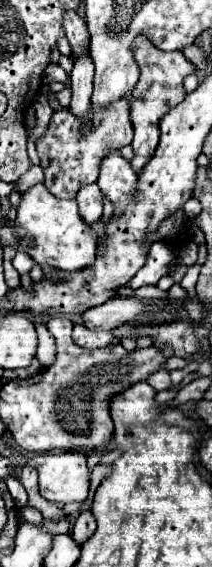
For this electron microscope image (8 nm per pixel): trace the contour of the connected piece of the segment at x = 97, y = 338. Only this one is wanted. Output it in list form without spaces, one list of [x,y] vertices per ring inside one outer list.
[[[75,324],[73,340],[83,348],[103,348],[111,342],[111,332],[91,332],[83,324]]]

